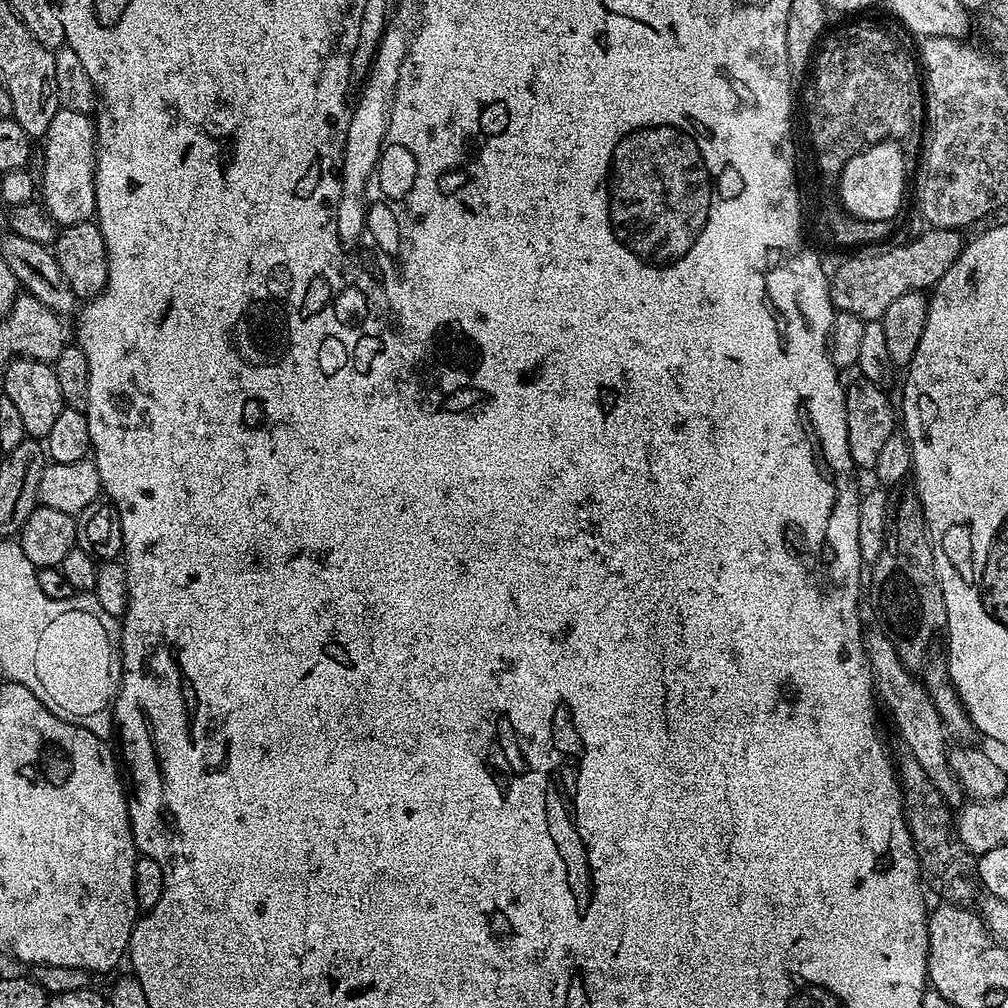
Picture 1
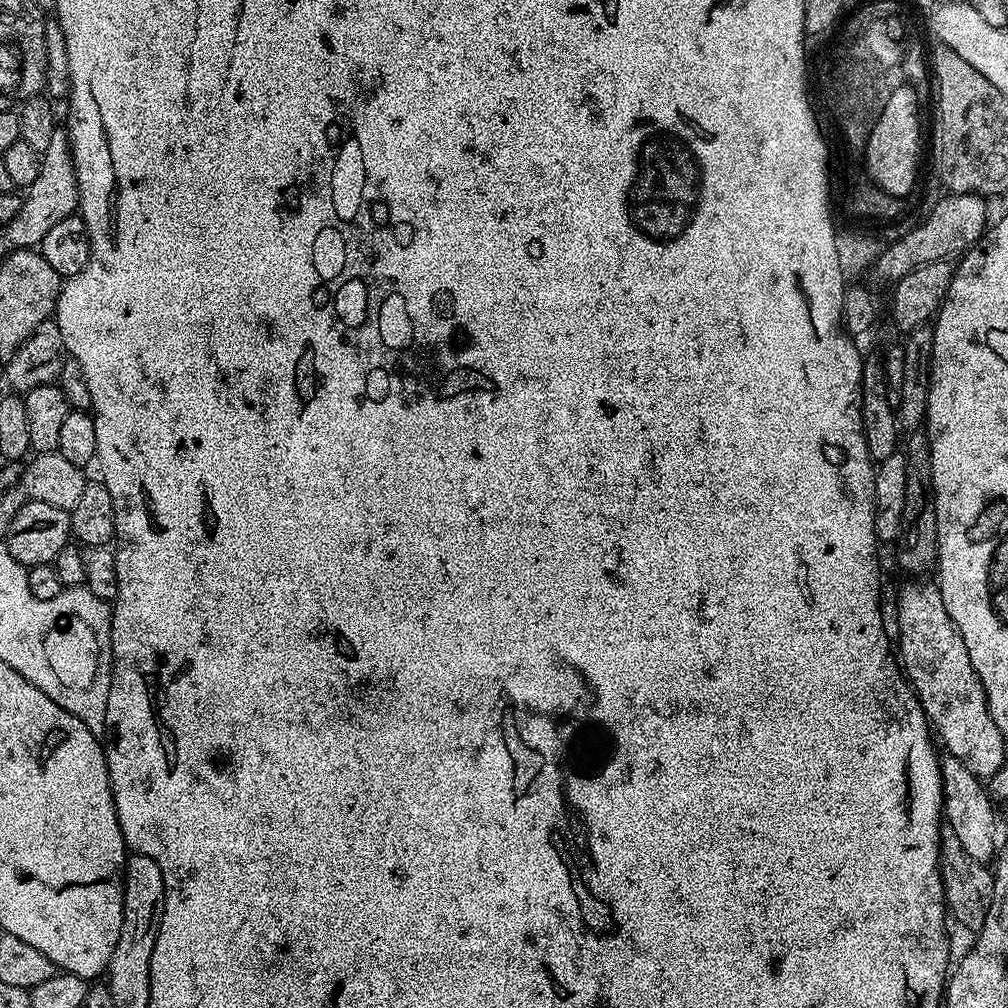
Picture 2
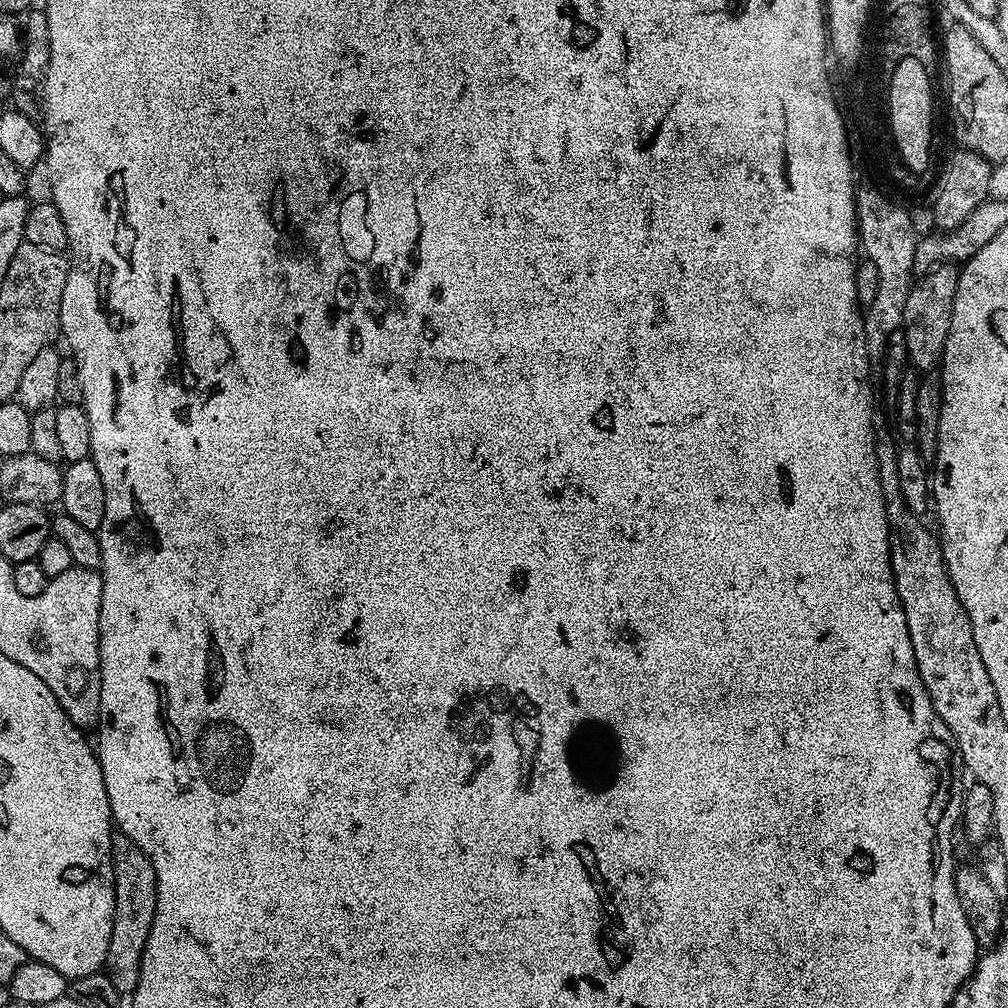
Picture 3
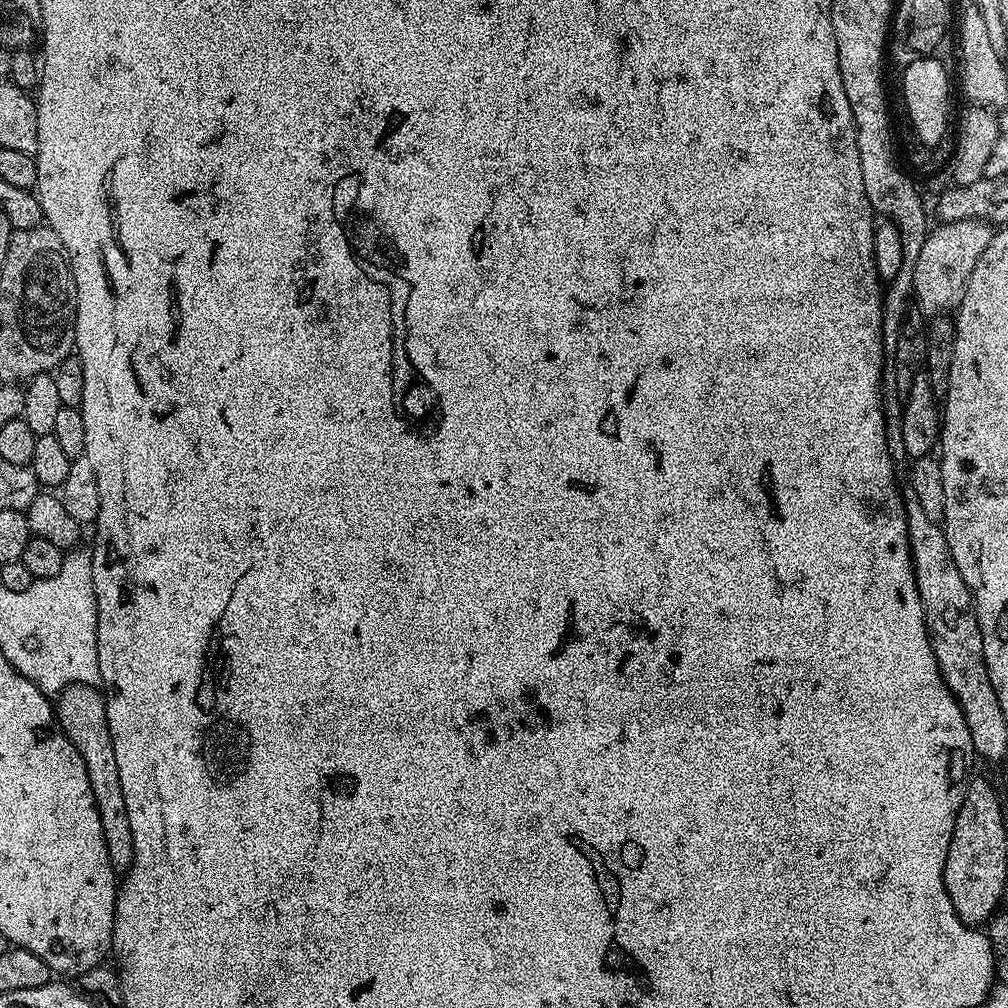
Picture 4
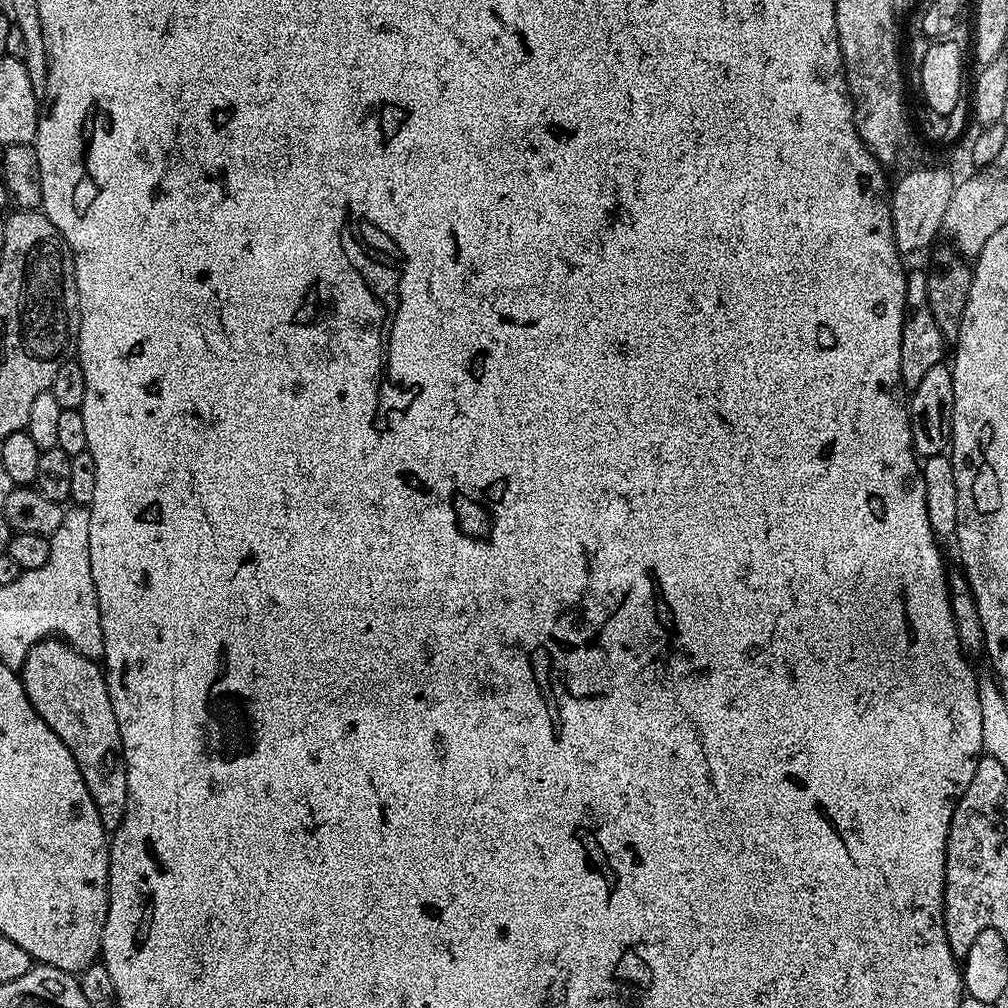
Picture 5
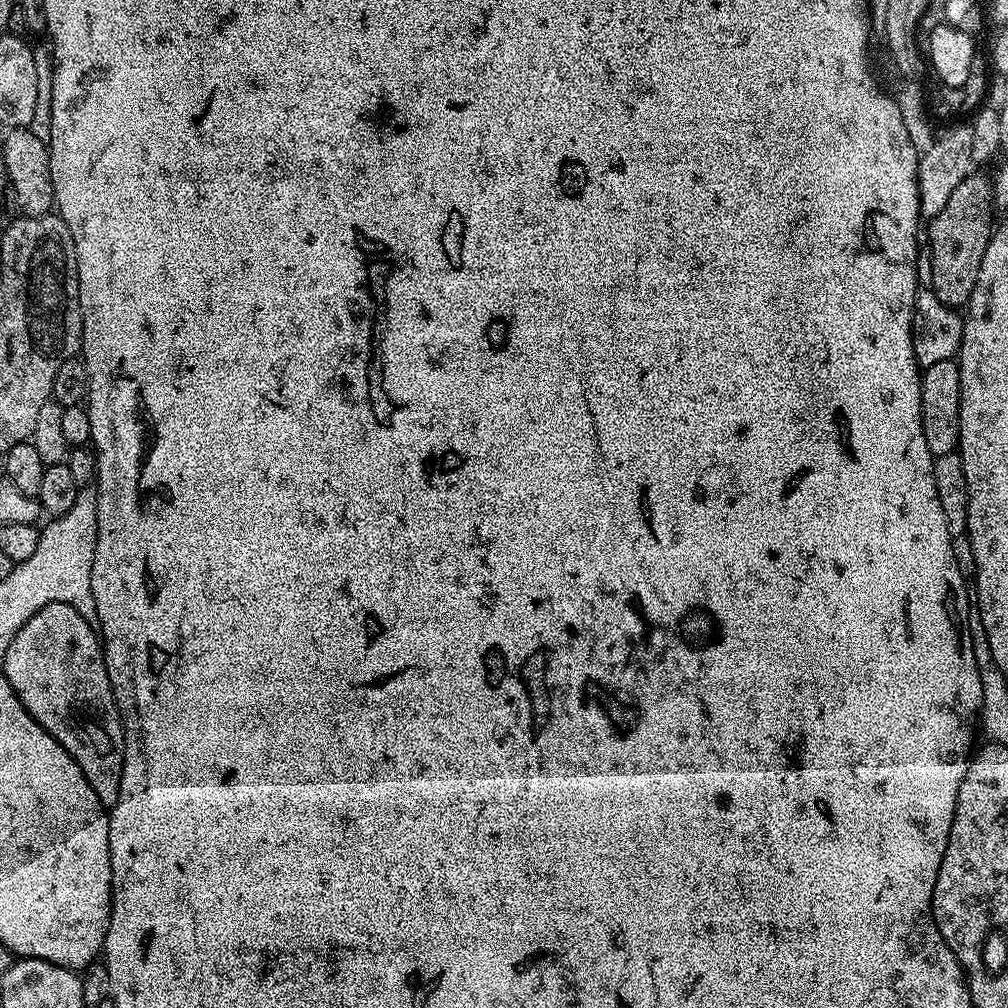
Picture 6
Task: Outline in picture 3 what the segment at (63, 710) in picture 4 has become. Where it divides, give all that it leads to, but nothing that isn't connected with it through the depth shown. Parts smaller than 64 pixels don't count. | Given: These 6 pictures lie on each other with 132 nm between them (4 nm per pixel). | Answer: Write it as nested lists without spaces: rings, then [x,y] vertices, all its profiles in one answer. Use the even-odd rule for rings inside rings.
[[[122,834],[112,837],[112,869],[114,870],[114,918],[110,930],[110,946],[106,950],[104,968],[110,982],[118,986],[122,994],[130,994],[138,986],[142,954],[146,950],[146,942],[150,938],[150,930],[154,926],[154,914],[158,902],[158,882],[154,874],[154,866],[130,838]]]

